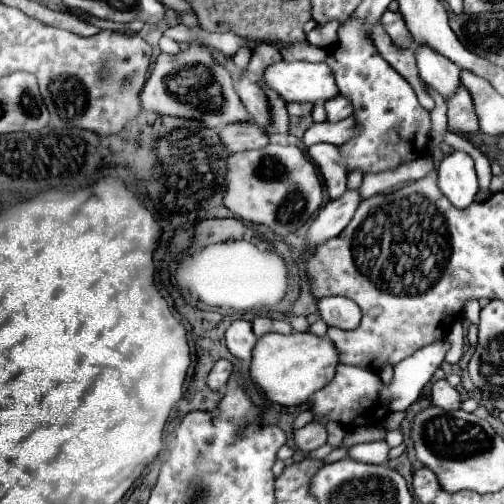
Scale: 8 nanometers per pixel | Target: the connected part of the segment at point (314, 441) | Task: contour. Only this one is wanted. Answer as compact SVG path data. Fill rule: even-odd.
M307 423L305 427L295 431L293 439L295 439L295 447L299 451L307 453L307 451L313 451L313 449L325 445L325 441L327 441L327 429L323 425L319 425L319 423Z

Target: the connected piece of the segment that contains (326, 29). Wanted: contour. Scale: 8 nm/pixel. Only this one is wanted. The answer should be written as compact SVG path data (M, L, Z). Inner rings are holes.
M335 21L325 23L325 25L317 25L307 33L307 41L327 49L337 41L337 27L339 27L339 23L335 23Z

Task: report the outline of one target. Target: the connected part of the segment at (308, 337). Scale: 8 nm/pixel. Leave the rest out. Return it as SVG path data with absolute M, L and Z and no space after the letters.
M311 331L305 333L267 333L263 335L255 349L251 359L251 379L263 389L265 397L271 403L279 405L303 405L309 401L309 397L323 389L333 377L335 367L339 365L339 353L335 351L335 345L327 337L317 337Z

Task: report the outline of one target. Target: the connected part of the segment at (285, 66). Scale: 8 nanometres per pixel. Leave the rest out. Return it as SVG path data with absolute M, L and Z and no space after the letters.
M279 61L267 67L263 79L267 87L277 91L285 101L325 103L339 93L335 75L327 63Z

